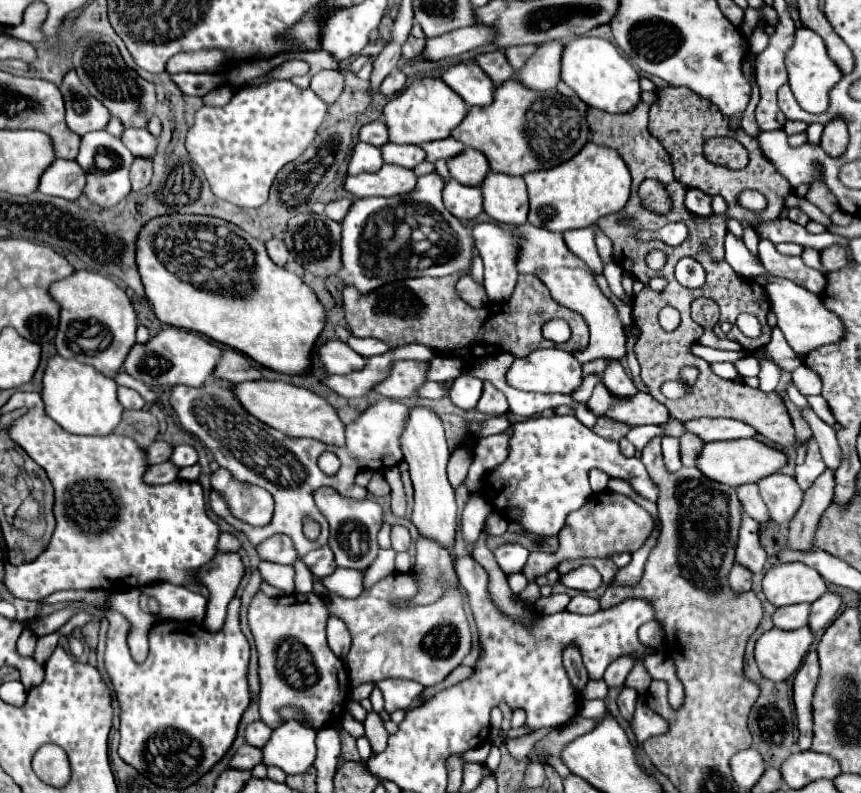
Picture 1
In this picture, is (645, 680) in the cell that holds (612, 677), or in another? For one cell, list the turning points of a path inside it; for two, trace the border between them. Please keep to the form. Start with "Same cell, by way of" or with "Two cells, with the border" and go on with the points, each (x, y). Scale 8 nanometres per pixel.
Two cells, with the border (625, 685), (627, 676), (631, 673), (631, 670), (633, 669), (634, 664), (636, 662)

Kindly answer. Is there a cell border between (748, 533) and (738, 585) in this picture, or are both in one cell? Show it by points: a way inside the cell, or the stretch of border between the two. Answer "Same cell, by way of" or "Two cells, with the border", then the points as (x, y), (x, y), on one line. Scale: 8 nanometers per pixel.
Two cells, with the border (736, 563), (742, 564), (744, 567), (749, 568), (749, 570), (755, 574)

